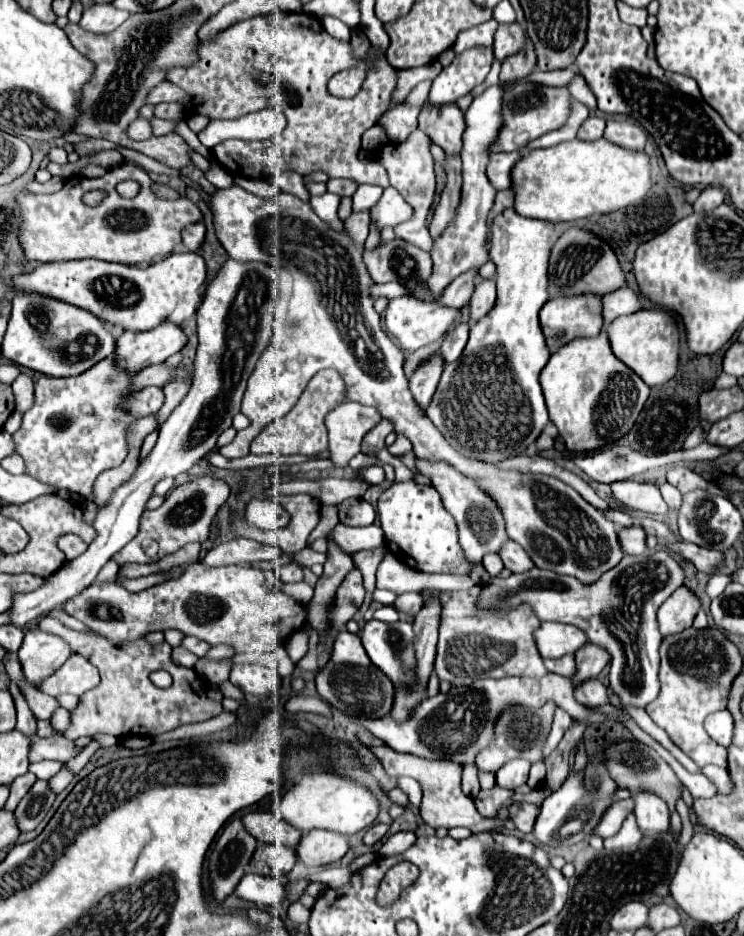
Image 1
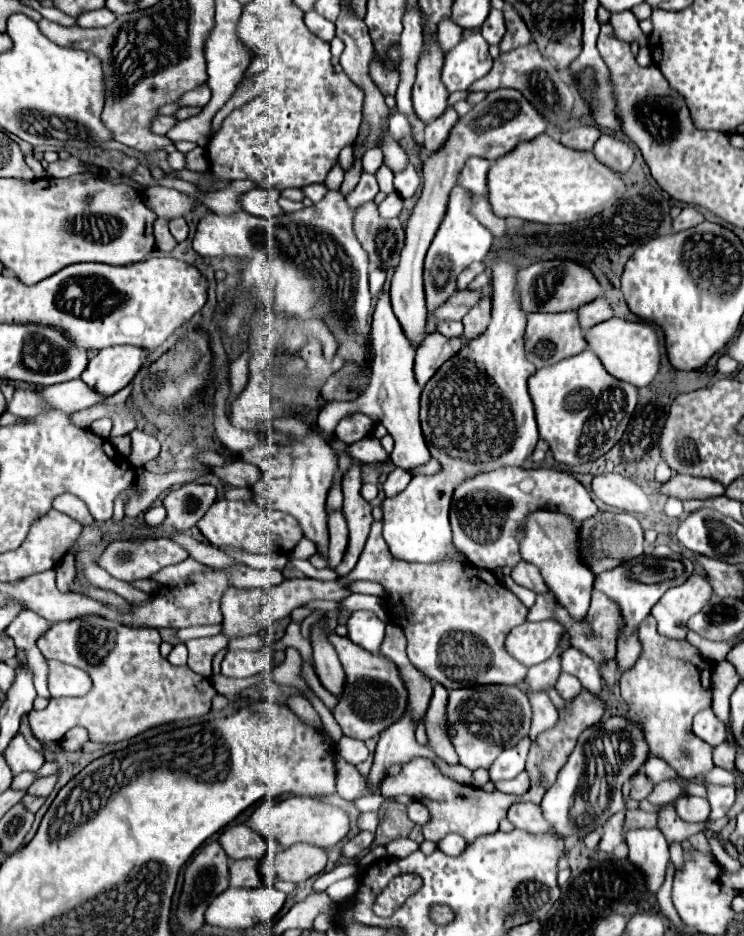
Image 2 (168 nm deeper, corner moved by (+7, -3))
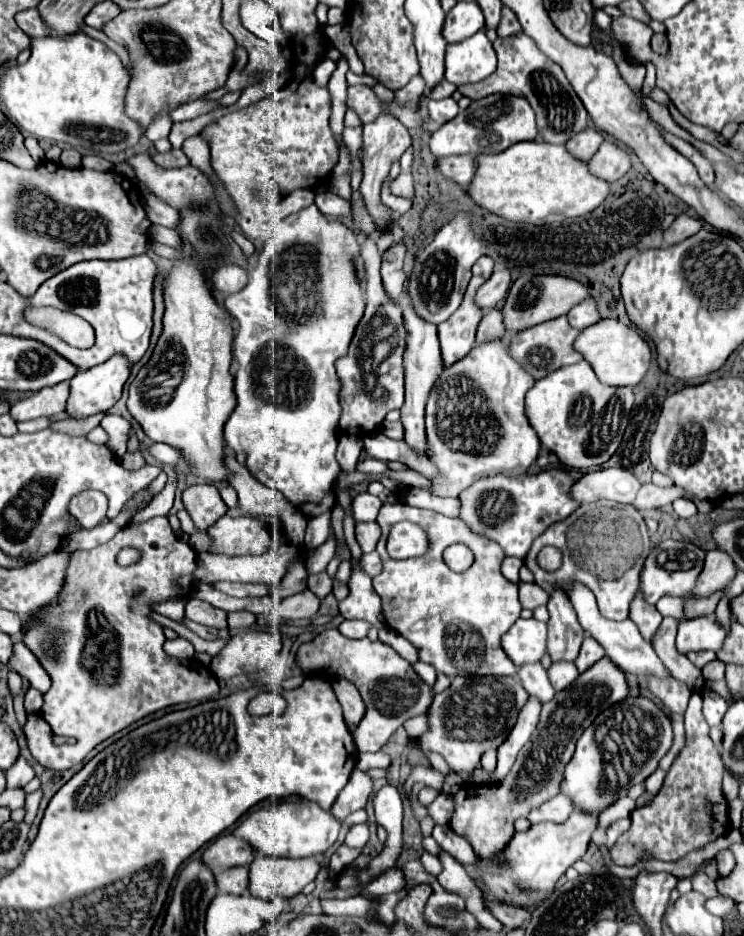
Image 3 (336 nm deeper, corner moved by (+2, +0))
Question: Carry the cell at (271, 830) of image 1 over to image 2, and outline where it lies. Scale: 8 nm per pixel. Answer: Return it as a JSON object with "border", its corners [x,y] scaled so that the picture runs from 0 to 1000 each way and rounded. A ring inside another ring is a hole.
{"border":[[[331,880],[304,885],[296,891],[293,902],[301,906],[309,919],[328,919],[328,917],[352,919],[358,912],[358,897],[349,895],[349,891],[336,887]]]}

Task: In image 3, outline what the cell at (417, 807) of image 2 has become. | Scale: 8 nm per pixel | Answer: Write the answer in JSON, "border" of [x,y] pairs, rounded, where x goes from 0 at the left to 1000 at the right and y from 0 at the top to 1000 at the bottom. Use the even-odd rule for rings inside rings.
{"border":[[[601,847],[587,849],[587,854],[579,860],[574,860],[574,869],[587,881],[601,881],[603,879],[603,869],[609,869],[606,849],[601,849]]]}

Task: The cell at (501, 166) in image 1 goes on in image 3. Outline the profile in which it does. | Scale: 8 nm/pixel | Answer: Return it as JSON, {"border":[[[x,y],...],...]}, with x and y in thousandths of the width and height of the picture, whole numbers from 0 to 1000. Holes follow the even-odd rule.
{"border":[[[614,166],[614,168],[598,168],[598,170],[587,170],[590,181],[598,189],[609,191],[617,198],[630,200],[638,183],[641,183],[641,168],[636,166]]]}

